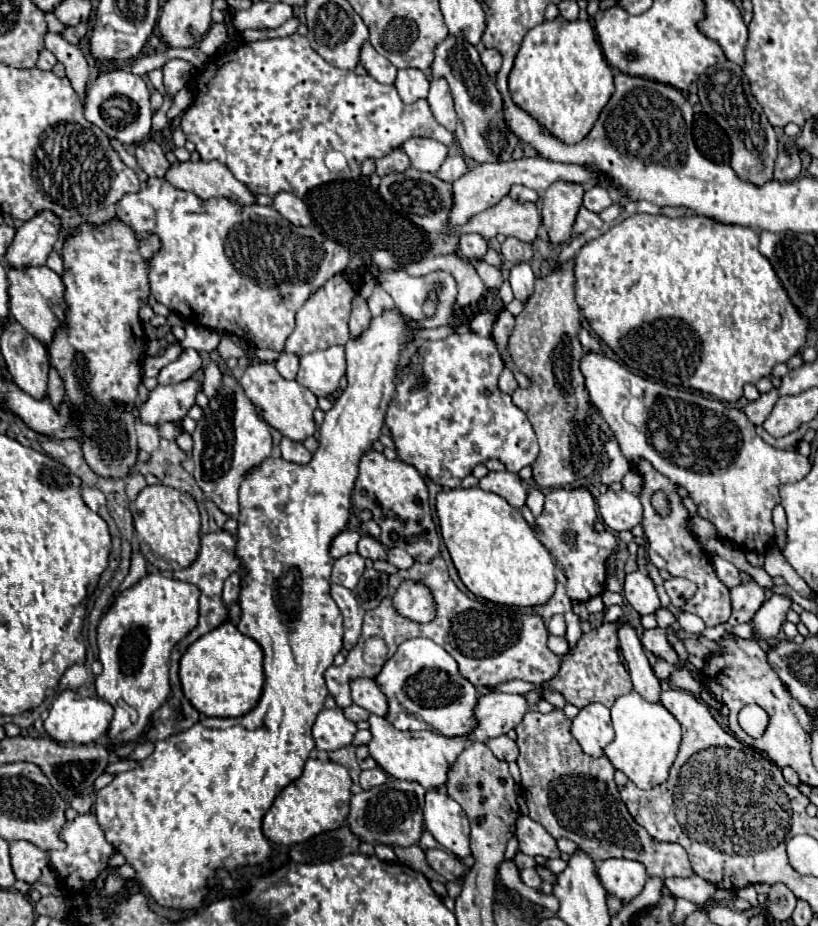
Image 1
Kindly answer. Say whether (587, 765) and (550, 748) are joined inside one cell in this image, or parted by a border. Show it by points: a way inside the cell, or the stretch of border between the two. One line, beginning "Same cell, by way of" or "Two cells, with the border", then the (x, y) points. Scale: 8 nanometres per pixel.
Same cell, by way of (562, 770)

